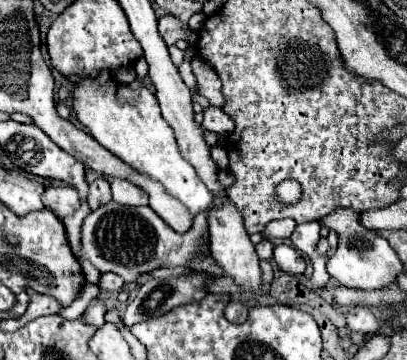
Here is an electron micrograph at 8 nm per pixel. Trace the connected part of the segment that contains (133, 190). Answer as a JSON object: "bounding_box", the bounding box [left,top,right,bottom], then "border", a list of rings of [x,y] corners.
{"bounding_box":[111,177,147,205],"border":[[[113,177],[111,179],[111,191],[113,191],[113,201],[119,205],[147,205],[147,193],[143,189],[139,189],[135,183],[121,179],[121,177]]]}

